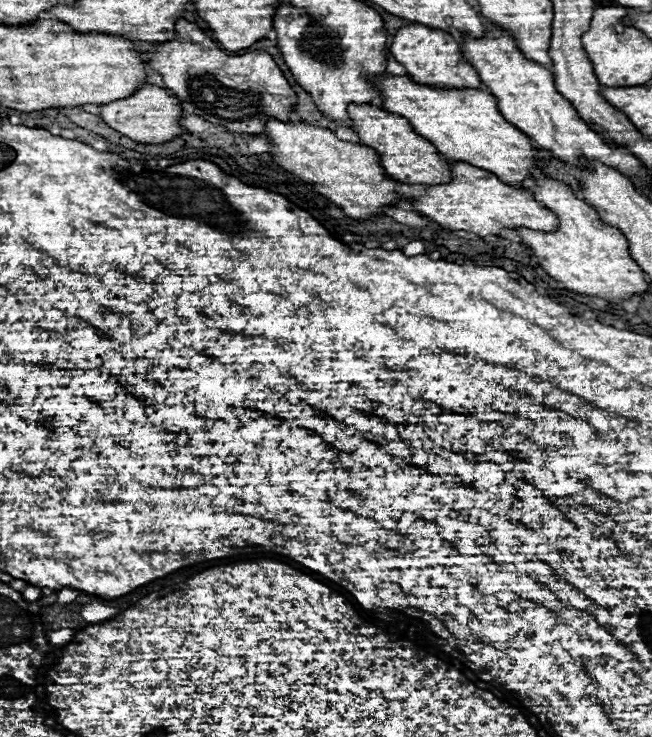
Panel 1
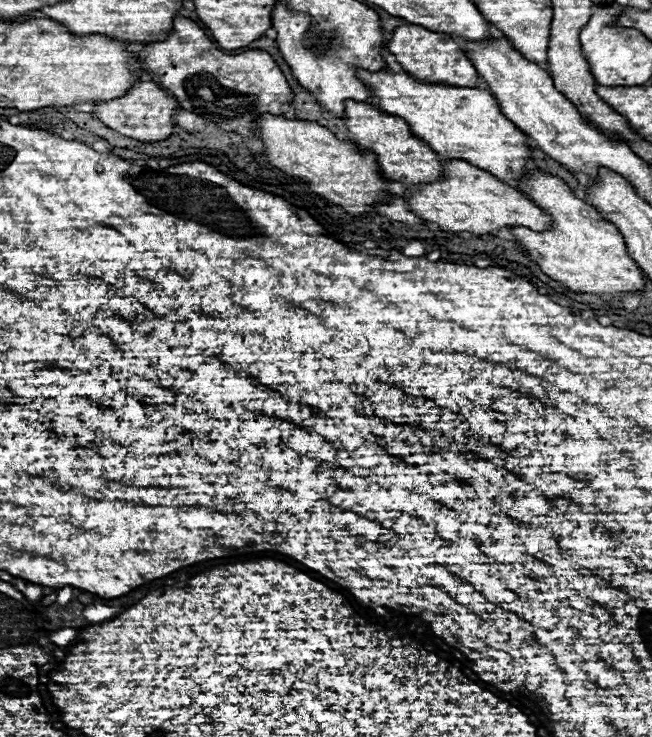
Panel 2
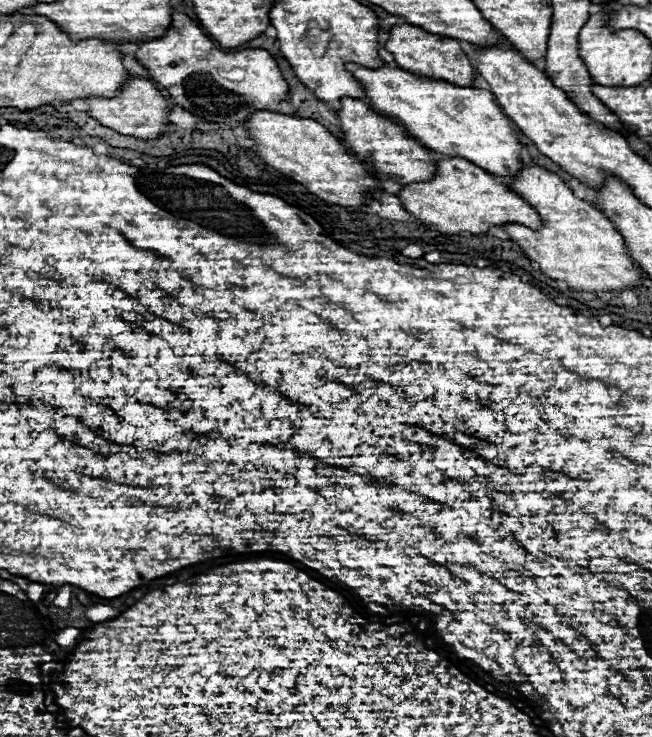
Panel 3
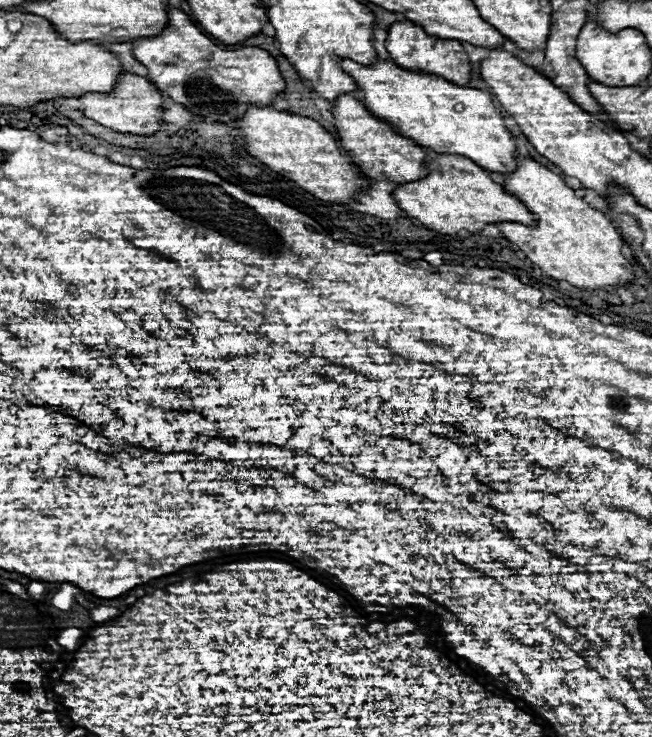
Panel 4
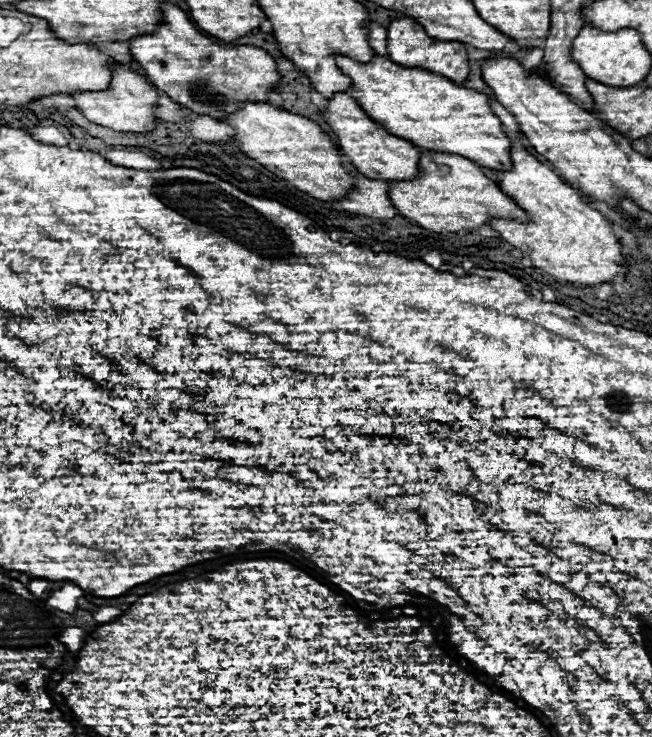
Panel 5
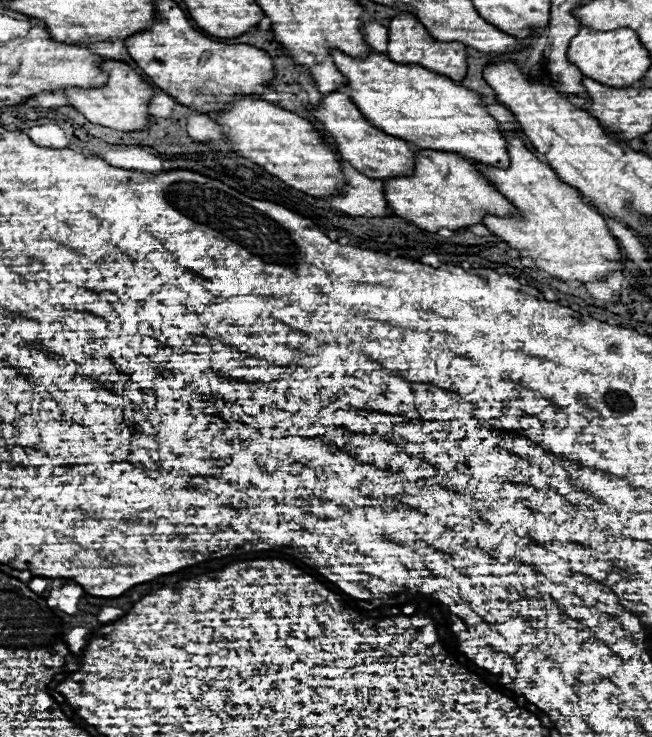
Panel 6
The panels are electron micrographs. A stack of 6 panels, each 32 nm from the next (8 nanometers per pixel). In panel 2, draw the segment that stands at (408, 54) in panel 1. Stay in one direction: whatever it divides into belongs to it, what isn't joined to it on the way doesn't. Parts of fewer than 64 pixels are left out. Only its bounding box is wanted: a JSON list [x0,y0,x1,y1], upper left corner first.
[386,24,478,86]

